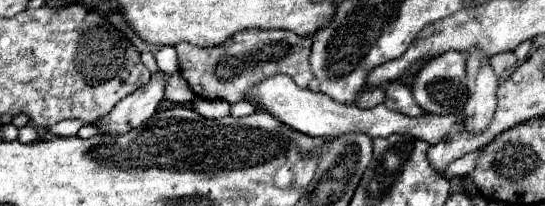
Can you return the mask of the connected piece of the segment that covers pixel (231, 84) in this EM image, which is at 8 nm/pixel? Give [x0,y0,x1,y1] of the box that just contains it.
[176,30,314,102]

